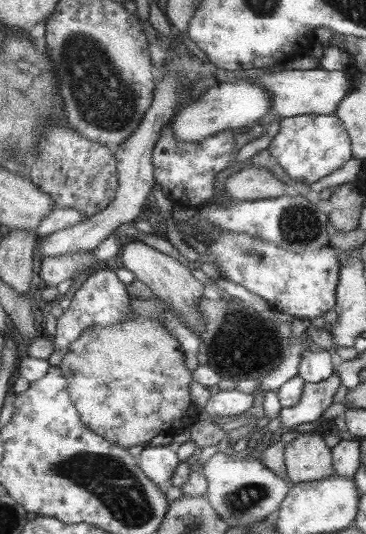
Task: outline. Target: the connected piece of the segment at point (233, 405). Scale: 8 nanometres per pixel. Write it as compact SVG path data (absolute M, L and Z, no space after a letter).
M235 388L219 390L208 397L205 412L210 417L228 417L243 414L252 405L252 394L237 391Z

